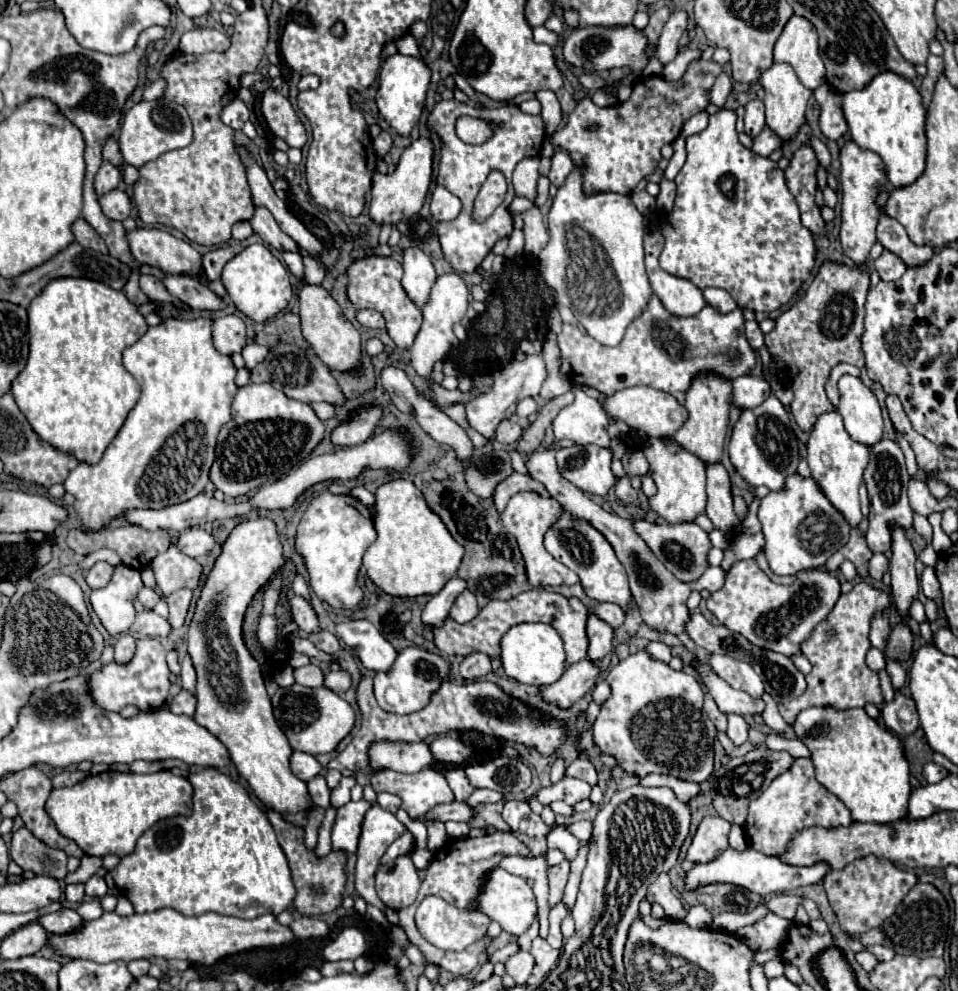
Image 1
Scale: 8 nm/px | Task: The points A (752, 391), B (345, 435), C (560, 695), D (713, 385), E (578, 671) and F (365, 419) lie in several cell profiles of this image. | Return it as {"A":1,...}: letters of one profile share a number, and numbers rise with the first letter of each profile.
{"A":1,"B":2,"C":3,"D":4,"E":3,"F":2}

